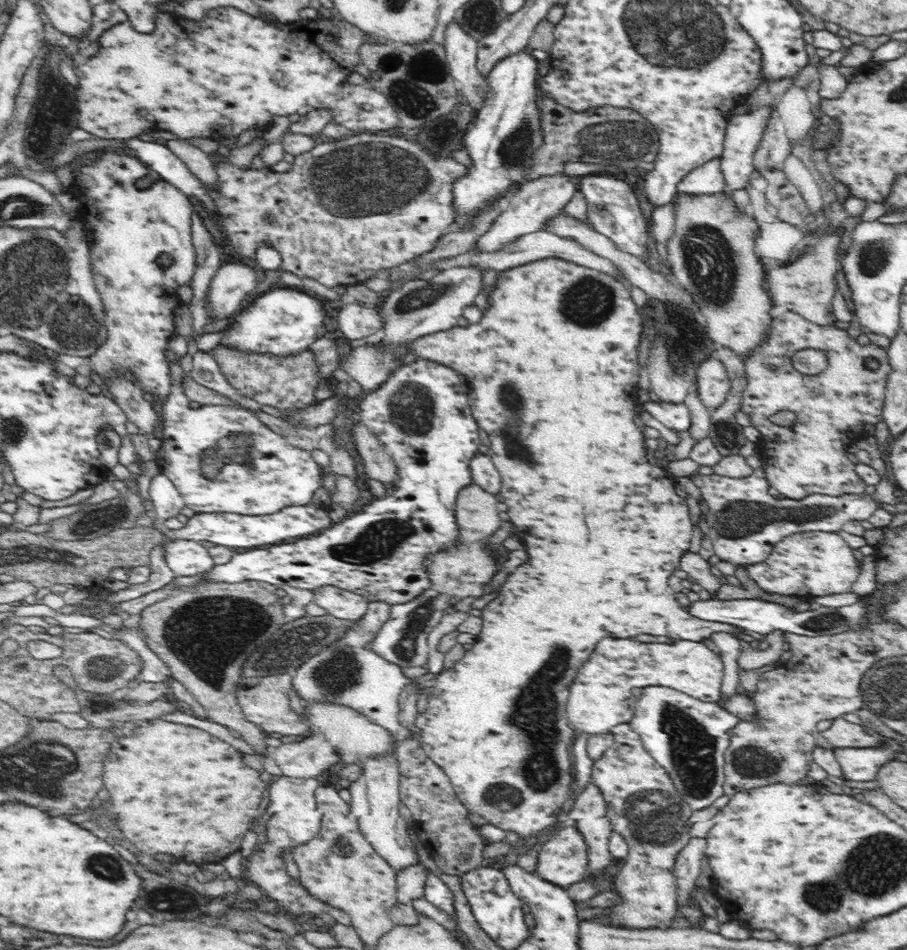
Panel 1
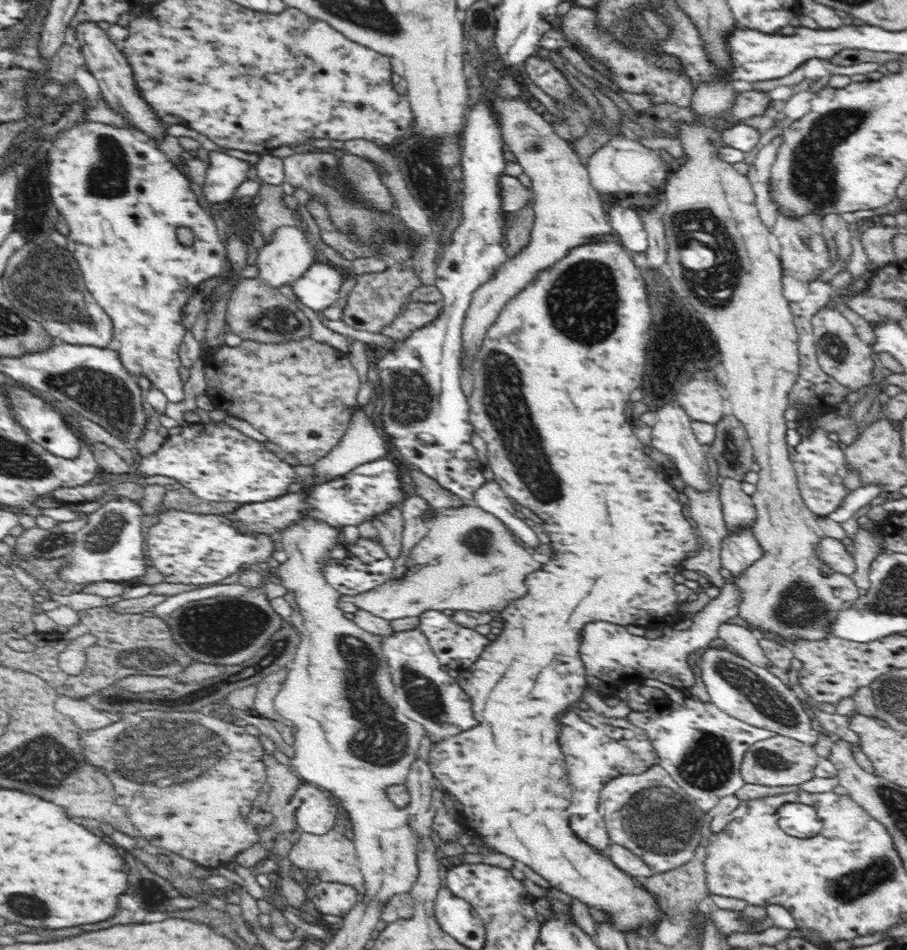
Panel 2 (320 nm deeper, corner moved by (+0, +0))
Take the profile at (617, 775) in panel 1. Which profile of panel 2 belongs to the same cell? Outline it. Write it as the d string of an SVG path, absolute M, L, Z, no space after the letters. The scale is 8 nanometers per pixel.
M659 765L644 772L618 774L607 781L599 794L599 811L604 817L609 844L622 845L642 858L655 873L663 873L686 864L696 856L695 851L702 838L700 831L707 824L706 812L700 810L695 802L682 790L681 786Z

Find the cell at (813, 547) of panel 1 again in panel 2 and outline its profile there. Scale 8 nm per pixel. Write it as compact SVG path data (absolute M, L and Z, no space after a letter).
M824 536L822 540L816 544L814 553L818 555L818 559L822 559L822 563L838 573L846 576L854 576L857 569L853 555L848 553L841 540Z

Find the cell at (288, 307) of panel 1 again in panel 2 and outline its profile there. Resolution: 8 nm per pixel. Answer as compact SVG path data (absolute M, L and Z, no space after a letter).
M315 262L309 270L294 282L292 289L300 306L315 311L336 304L338 292L350 273L336 268L332 263Z

